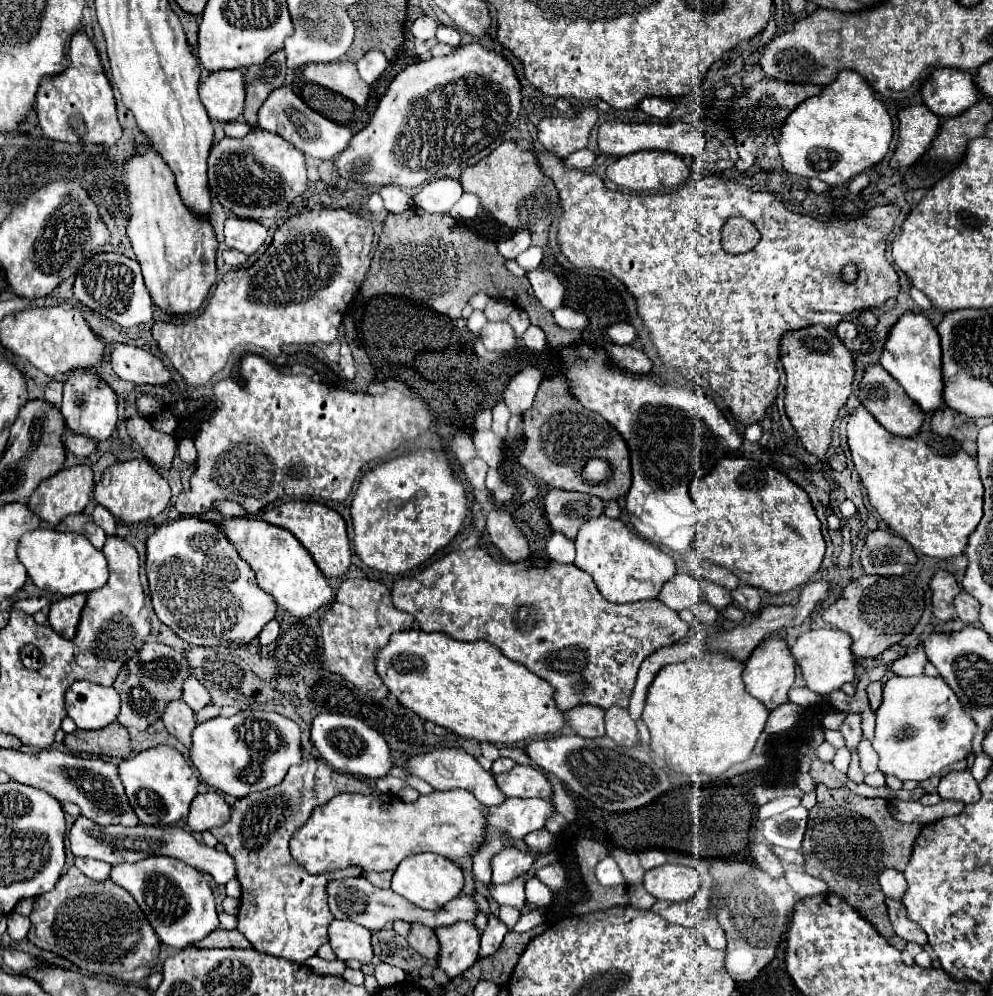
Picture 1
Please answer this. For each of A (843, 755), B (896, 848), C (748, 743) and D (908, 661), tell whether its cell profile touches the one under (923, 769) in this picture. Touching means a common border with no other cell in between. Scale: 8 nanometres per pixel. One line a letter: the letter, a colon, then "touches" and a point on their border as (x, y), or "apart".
A: apart
B: apart
C: apart
D: touches (908, 676)

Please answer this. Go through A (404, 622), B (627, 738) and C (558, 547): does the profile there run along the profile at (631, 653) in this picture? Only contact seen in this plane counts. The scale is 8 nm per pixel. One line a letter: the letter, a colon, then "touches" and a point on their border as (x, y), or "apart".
A: touches (400, 609)
B: touches (616, 705)
C: touches (559, 561)

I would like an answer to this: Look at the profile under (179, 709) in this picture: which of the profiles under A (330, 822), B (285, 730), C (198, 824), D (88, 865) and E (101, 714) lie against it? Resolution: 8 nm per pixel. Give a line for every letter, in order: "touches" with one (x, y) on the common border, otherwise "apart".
A: apart
B: touches (191, 735)
C: apart
D: apart
E: apart

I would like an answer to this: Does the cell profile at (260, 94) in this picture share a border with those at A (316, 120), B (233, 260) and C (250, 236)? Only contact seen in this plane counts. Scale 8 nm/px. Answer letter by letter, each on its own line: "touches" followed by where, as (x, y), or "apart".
A: touches (263, 102)
B: apart
C: apart

